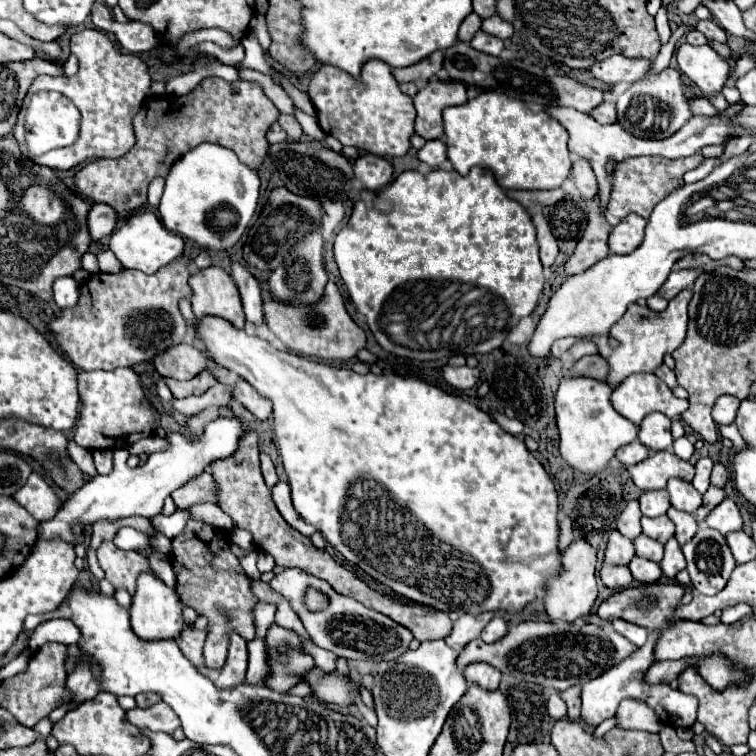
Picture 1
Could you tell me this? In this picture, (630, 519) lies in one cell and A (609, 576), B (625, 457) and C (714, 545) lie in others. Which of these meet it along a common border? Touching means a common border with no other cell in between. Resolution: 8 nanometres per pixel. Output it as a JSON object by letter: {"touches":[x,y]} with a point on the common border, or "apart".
{"A":"apart","B":"apart","C":"apart"}

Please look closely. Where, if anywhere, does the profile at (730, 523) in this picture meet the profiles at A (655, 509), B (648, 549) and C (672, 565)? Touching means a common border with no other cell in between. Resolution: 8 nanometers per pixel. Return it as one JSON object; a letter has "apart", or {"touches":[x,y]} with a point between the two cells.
{"A":"apart","B":"apart","C":"apart"}

